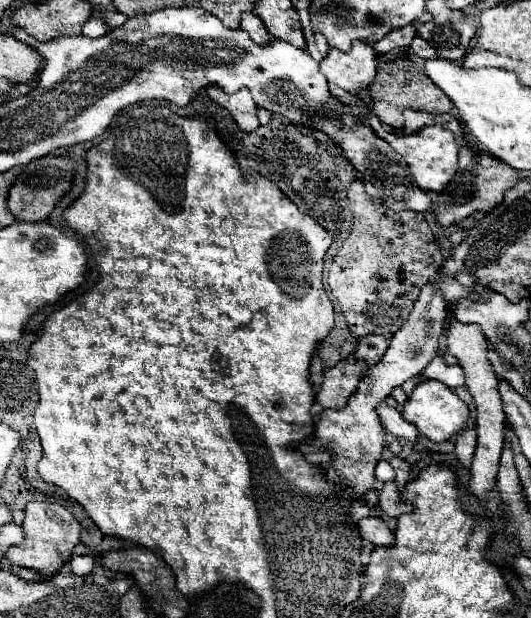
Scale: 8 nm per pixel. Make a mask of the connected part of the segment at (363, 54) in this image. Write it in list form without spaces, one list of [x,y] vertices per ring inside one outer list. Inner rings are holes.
[[[354,41],[348,53],[330,49],[320,63],[320,71],[330,83],[350,93],[358,93],[376,77],[376,51],[364,41]]]

